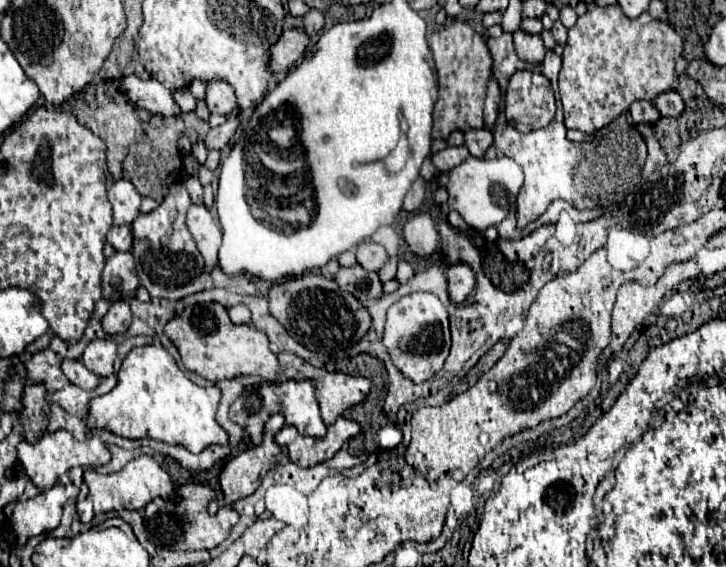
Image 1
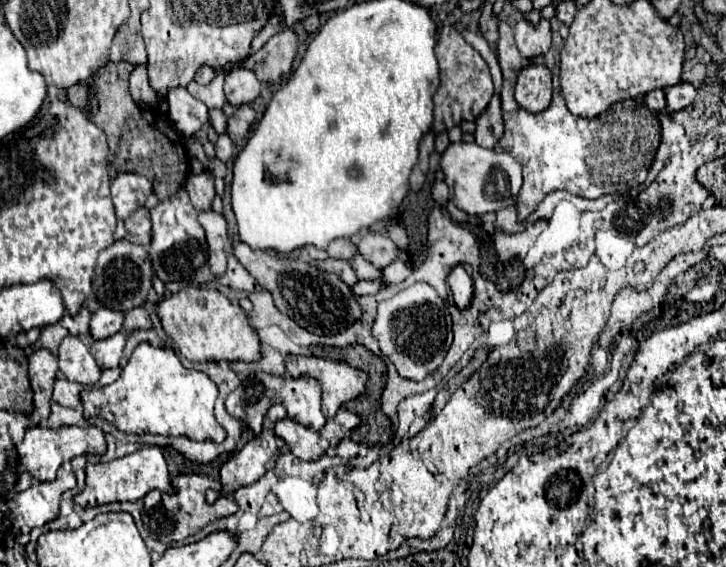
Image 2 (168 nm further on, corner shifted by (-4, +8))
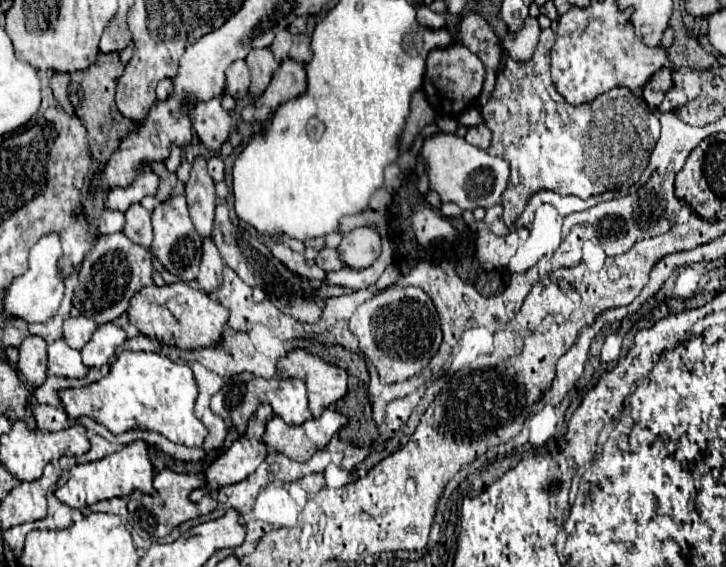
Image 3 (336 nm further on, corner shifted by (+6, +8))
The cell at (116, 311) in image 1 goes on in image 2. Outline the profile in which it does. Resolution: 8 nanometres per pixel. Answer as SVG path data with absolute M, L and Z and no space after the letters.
M98 309L92 315L92 323L90 323L90 335L94 341L98 339L106 339L114 333L118 333L122 329L122 321L124 321L124 313L120 311L110 311L110 309Z

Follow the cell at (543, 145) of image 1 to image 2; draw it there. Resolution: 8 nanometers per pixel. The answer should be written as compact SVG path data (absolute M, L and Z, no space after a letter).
M500 23L500 43L498 43L498 61L504 75L502 87L502 117L504 117L504 137L500 147L510 153L524 169L524 185L516 195L518 219L524 221L530 213L536 211L540 201L556 189L564 189L572 195L596 199L600 195L628 193L632 187L644 183L648 169L654 161L656 149L660 145L660 121L658 117L636 99L626 99L614 103L608 111L598 117L584 119L568 111L560 85L558 85L558 65L564 39L560 33L554 33L550 51L538 59L552 73L554 97L548 109L540 113L524 111L514 99L514 85L518 73L528 67L532 61L524 59L514 43L514 33L508 23Z

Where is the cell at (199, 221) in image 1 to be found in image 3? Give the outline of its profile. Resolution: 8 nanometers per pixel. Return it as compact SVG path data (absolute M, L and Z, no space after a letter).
M210 237L204 239L204 245L202 245L202 261L200 261L200 273L196 277L198 285L210 293L218 287L218 283L222 283L222 257L214 245L214 241Z

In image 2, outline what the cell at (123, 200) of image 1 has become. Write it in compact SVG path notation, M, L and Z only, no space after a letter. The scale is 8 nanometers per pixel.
M120 173L112 183L112 201L118 219L128 219L138 207L144 205L146 197L152 193L152 183L136 173Z

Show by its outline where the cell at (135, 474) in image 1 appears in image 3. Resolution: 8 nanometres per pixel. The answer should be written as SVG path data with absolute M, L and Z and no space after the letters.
M134 441L132 445L126 445L120 451L116 451L114 455L108 455L108 457L104 457L100 461L74 465L70 469L68 483L56 489L56 497L62 503L66 503L66 505L70 505L74 509L84 509L88 505L104 501L104 499L126 497L134 489L140 489L140 491L152 495L154 493L152 479L154 479L154 467L152 467L150 457L148 457L148 445L144 441Z

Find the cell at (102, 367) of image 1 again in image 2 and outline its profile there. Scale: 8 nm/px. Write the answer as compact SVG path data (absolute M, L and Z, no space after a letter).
M114 333L112 337L98 339L90 345L90 353L102 369L116 369L122 359L122 349L126 343L124 333Z

